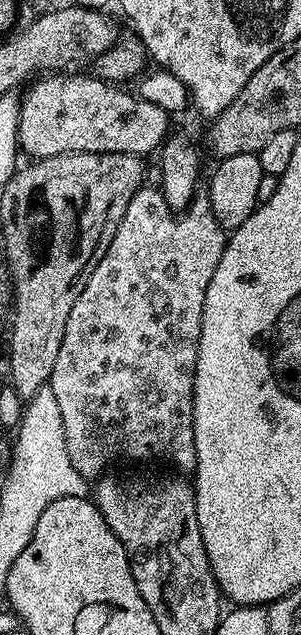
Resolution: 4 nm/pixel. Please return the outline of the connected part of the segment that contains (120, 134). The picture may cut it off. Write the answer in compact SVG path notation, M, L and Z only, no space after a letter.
M49 73L38 83L30 82L28 84L29 92L21 95L21 112L19 113L19 133L17 134L17 145L22 152L29 154L30 160L46 159L47 157L55 157L56 155L65 155L68 151L78 151L79 153L127 153L128 155L140 155L149 157L149 154L156 152L161 144L165 142L165 136L170 134L169 119L170 112L159 109L159 105L151 105L151 101L141 98L140 95L130 91L121 91L120 86L110 85L106 80L98 77L96 74L90 75L65 75L69 73Z

